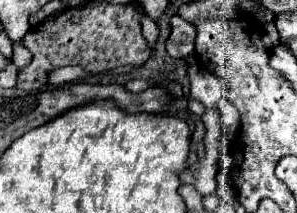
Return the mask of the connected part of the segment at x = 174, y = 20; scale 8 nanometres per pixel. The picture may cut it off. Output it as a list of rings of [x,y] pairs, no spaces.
[[[171,16],[171,34],[167,40],[167,52],[171,58],[185,58],[195,50],[195,26],[185,22],[181,16]]]

